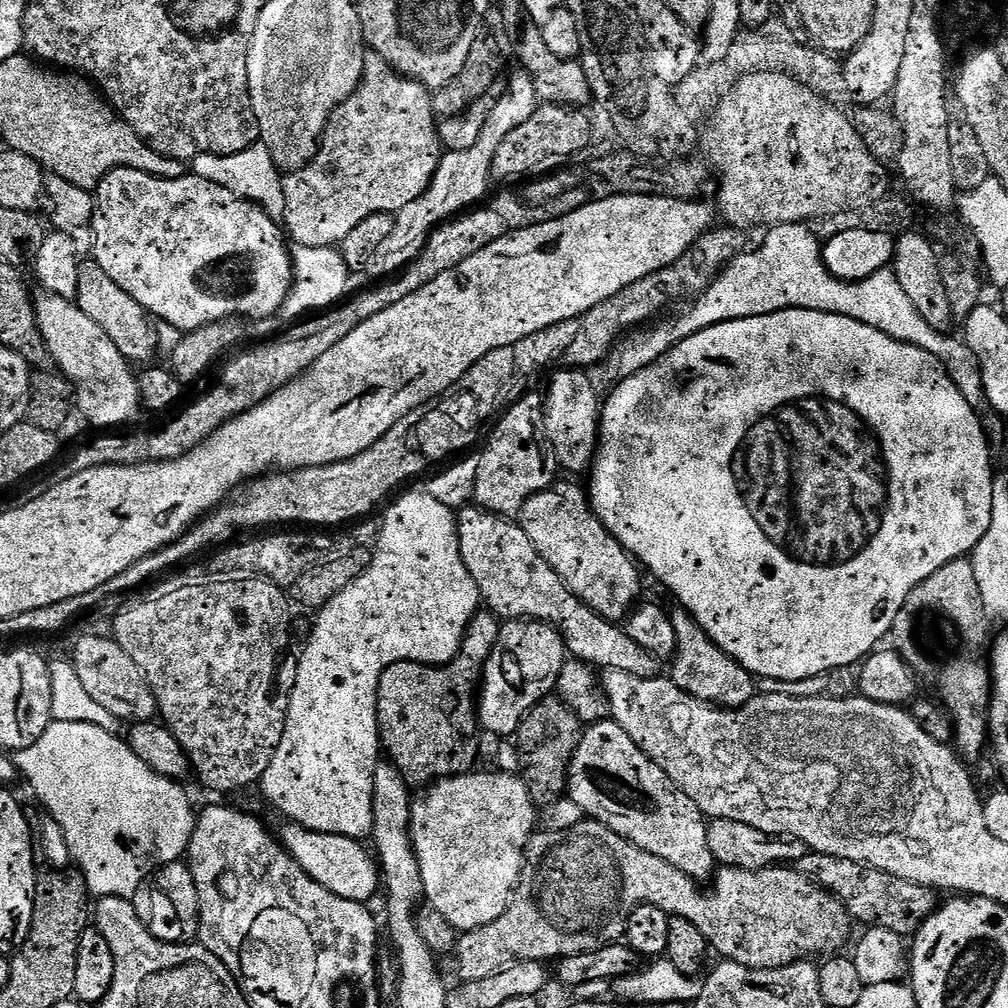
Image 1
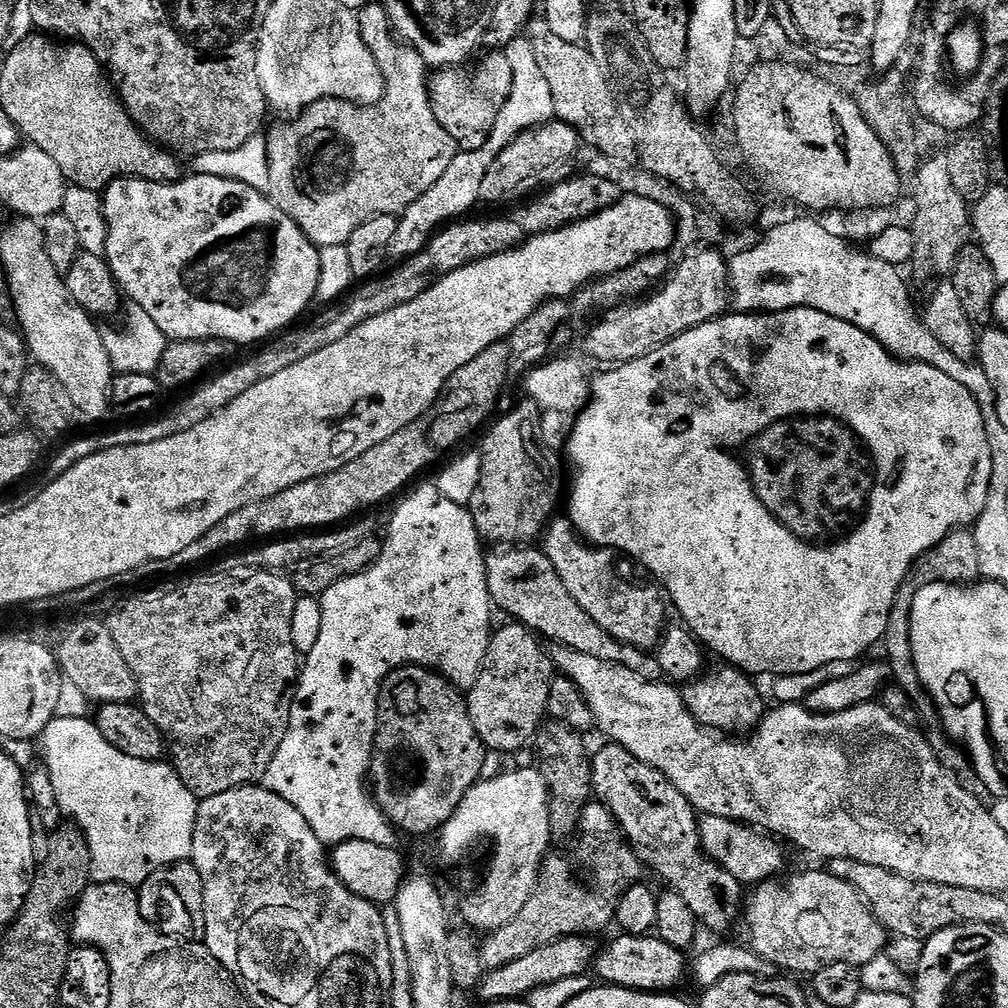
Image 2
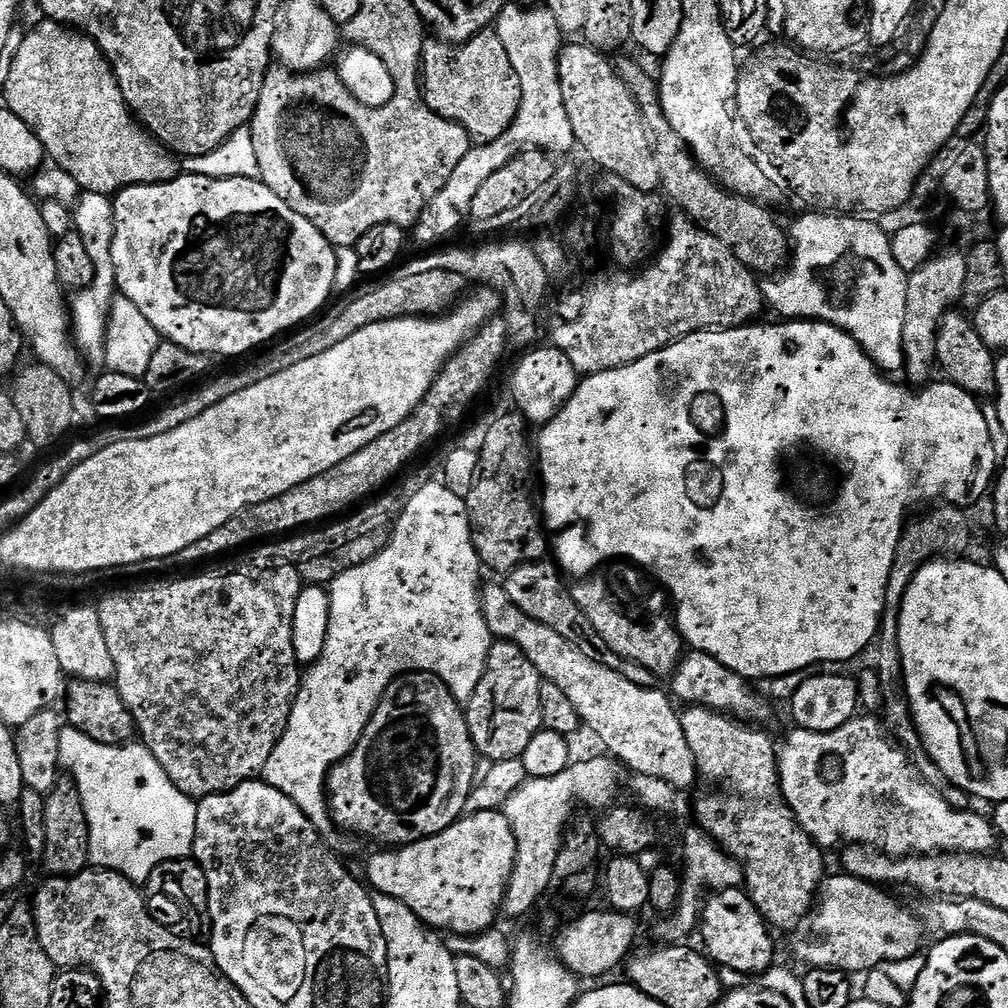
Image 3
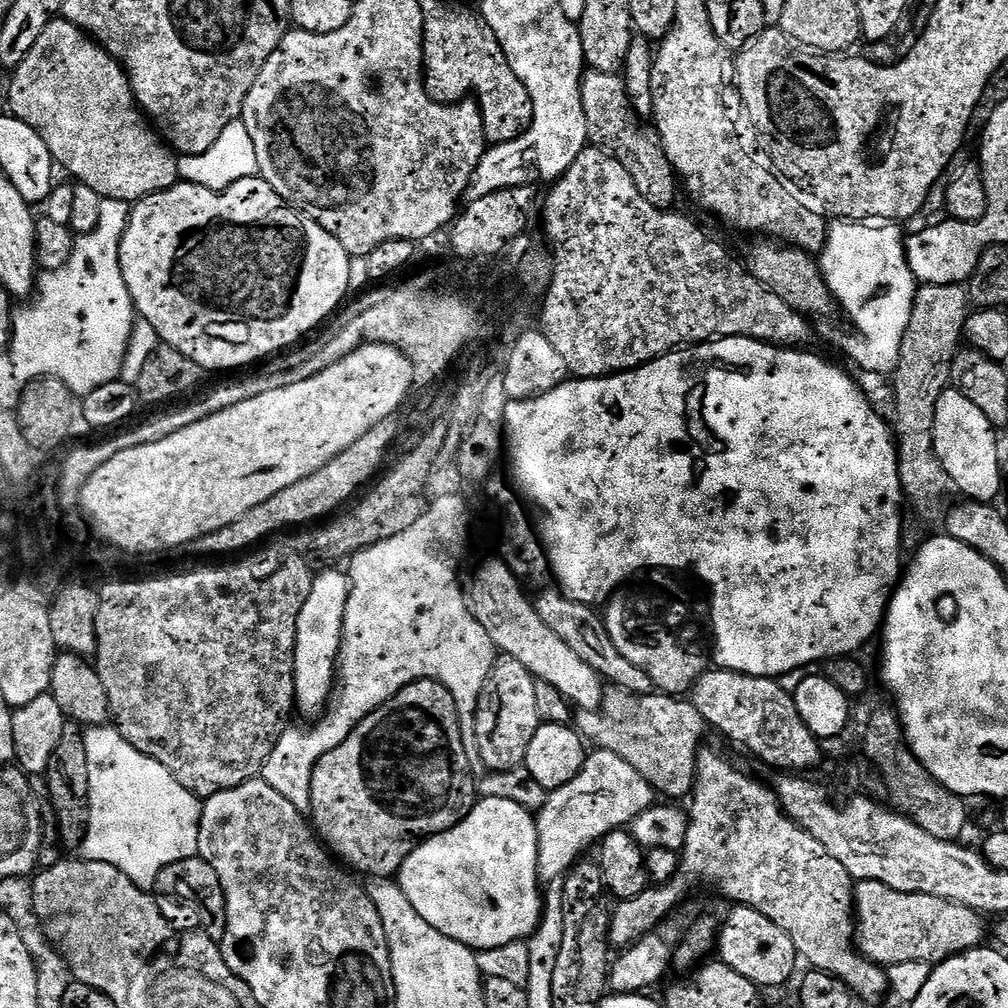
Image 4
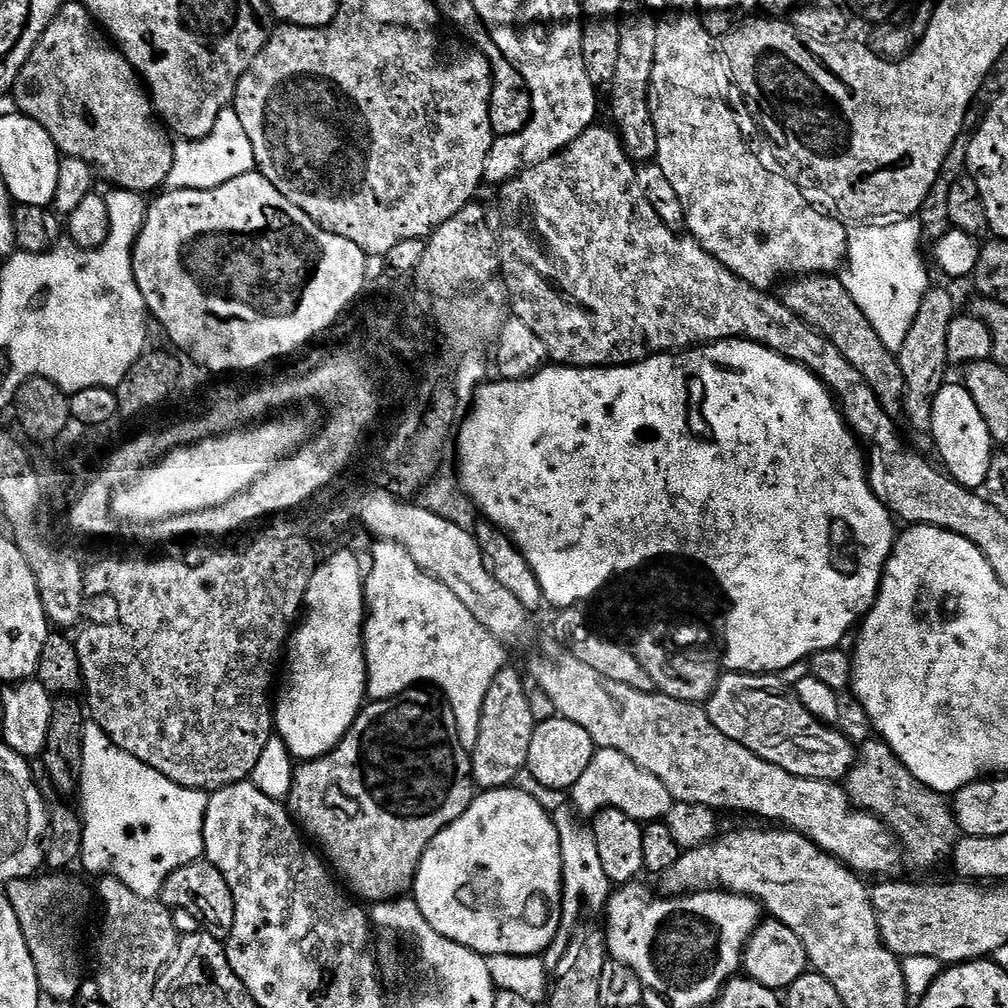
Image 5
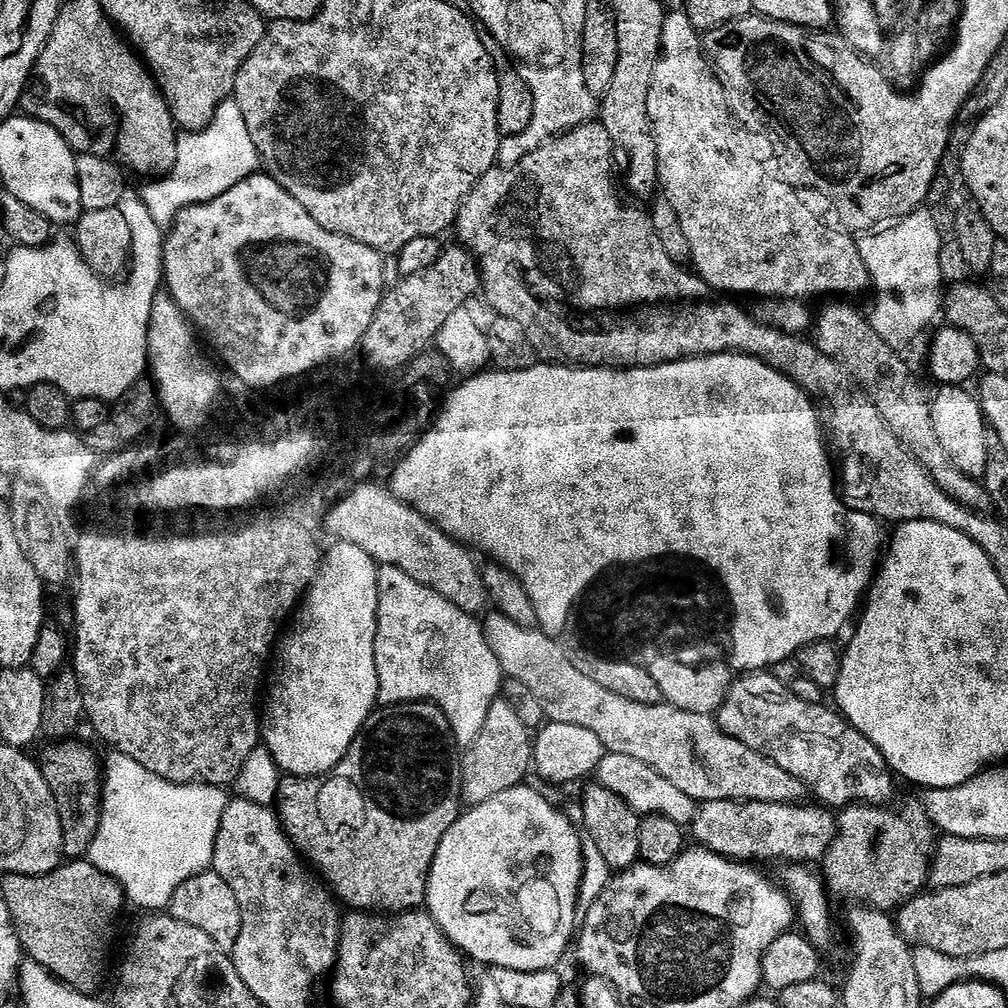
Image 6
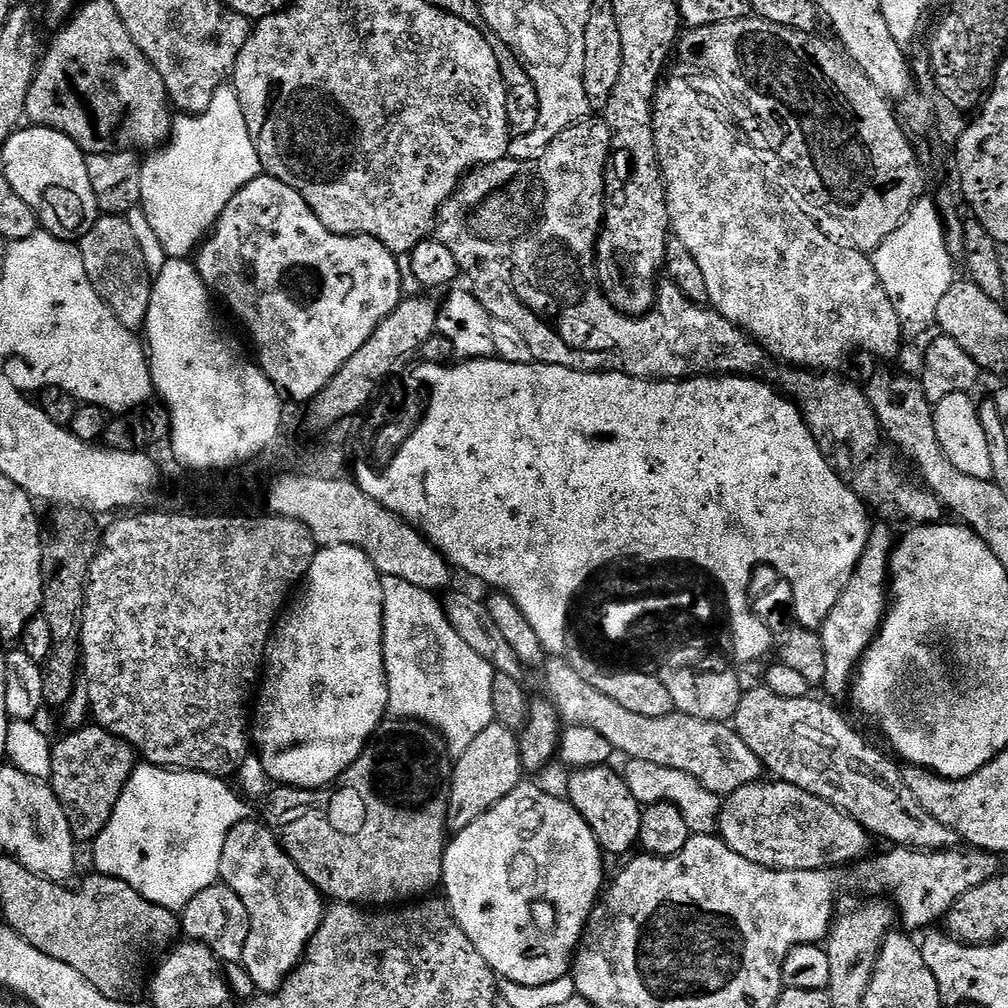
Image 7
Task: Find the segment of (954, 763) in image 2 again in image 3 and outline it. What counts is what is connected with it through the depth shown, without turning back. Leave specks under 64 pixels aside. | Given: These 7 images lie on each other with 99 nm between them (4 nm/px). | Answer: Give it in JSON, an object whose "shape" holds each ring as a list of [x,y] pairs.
{"shape":[[[941,503],[940,508],[925,514],[921,520],[916,520],[907,525],[900,533],[898,550],[894,558],[894,566],[890,570],[890,582],[886,586],[886,602],[884,613],[880,619],[880,630],[876,648],[876,662],[874,669],[881,682],[882,694],[885,696],[885,704],[882,716],[889,731],[902,742],[915,737],[915,721],[912,719],[912,710],[909,706],[908,695],[904,686],[904,667],[902,666],[902,654],[898,642],[898,622],[900,621],[900,607],[904,601],[906,590],[910,582],[916,577],[923,564],[937,558],[960,558],[972,544],[972,528],[968,525],[968,516],[963,507],[954,504]]]}

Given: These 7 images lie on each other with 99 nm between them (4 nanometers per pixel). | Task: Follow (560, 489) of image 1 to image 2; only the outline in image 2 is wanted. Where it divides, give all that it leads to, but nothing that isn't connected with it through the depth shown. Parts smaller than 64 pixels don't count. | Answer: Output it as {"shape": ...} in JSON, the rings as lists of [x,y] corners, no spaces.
{"shape":[[[567,518],[548,521],[542,533],[542,550],[546,558],[550,558],[554,570],[558,570],[558,578],[562,578],[562,586],[566,586],[570,598],[574,598],[574,602],[578,602],[578,606],[582,606],[582,610],[586,610],[610,638],[618,638],[618,642],[626,646],[655,649],[666,627],[665,597],[659,587],[639,588],[636,584],[627,584],[616,573],[617,557],[609,549],[585,542]]]}

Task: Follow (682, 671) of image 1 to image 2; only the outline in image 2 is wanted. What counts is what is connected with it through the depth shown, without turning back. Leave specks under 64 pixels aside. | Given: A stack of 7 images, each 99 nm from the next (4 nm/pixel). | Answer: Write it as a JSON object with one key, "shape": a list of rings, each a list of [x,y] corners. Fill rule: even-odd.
{"shape":[[[735,666],[709,667],[690,683],[683,685],[686,710],[703,728],[716,734],[751,734],[762,722],[766,711],[764,696],[753,677]],[[712,668],[712,669],[711,669]],[[744,732],[744,733],[740,733]]]}

